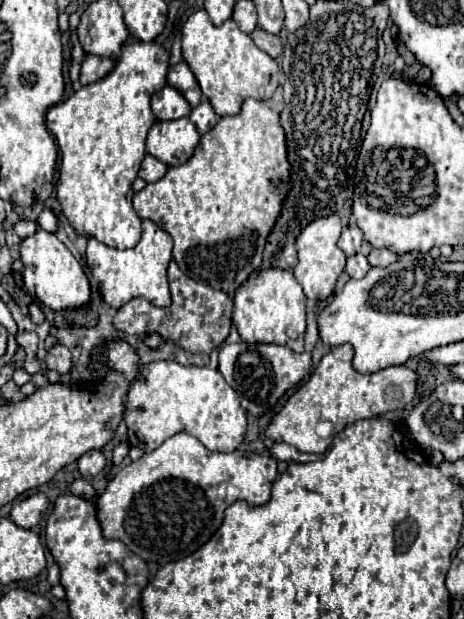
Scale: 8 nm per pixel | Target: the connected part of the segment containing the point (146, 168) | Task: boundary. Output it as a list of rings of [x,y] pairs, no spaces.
[[[145,155],[145,159],[141,161],[141,169],[139,169],[139,177],[143,181],[147,181],[147,183],[159,181],[165,173],[167,173],[167,165],[165,163],[155,159],[153,155]]]

